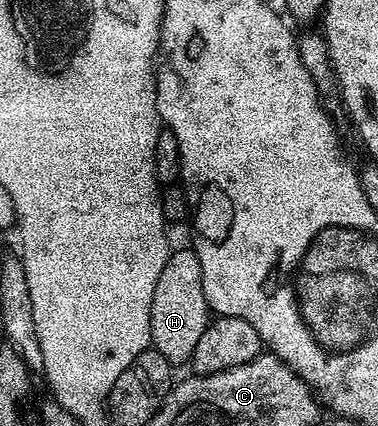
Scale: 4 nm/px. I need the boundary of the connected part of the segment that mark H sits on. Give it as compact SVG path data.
M174 248L170 252L167 263L163 267L163 275L159 275L159 283L155 283L155 295L151 299L151 345L169 364L180 367L181 364L192 362L195 346L209 326L211 310L203 295L203 271L199 267L199 259L192 248Z

